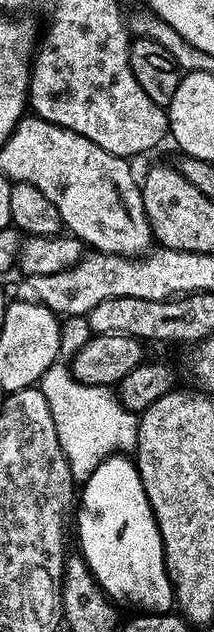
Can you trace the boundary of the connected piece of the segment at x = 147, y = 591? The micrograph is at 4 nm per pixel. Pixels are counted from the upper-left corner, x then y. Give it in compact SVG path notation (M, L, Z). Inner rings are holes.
M120 453L101 461L101 465L97 465L97 469L93 469L91 476L82 484L81 494L77 499L77 515L78 511L78 554L83 556L87 568L93 573L108 599L119 605L124 603L127 607L136 607L134 610L139 613L168 614L175 607L175 590L165 565L159 526L149 505L149 497L145 497L145 489L141 485L139 468L135 466L134 458Z

